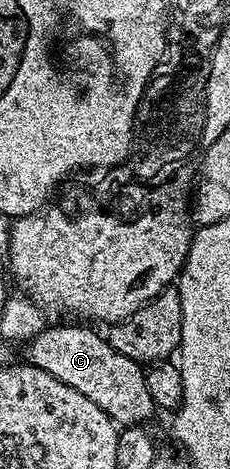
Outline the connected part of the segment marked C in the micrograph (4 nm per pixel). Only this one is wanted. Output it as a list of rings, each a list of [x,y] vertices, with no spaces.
[[[48,325],[28,339],[24,347],[28,365],[43,368],[43,372],[51,372],[55,380],[67,384],[67,388],[83,392],[87,400],[99,404],[99,408],[122,427],[148,423],[148,418],[155,414],[155,407],[151,392],[147,392],[142,363],[123,356],[123,352],[115,352],[108,337],[104,333],[96,334],[92,325],[73,325],[77,326]]]

